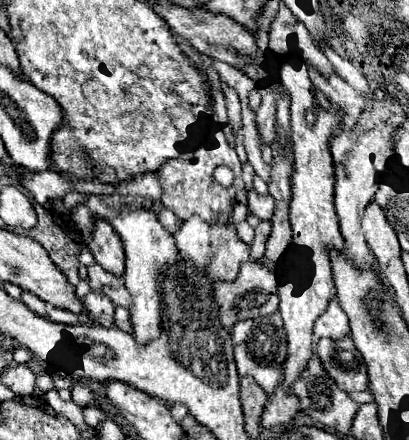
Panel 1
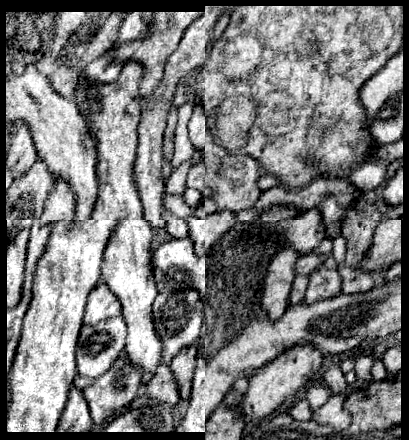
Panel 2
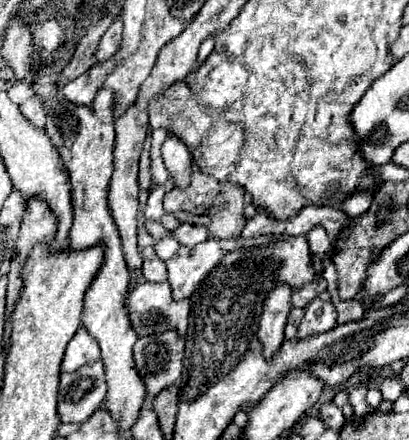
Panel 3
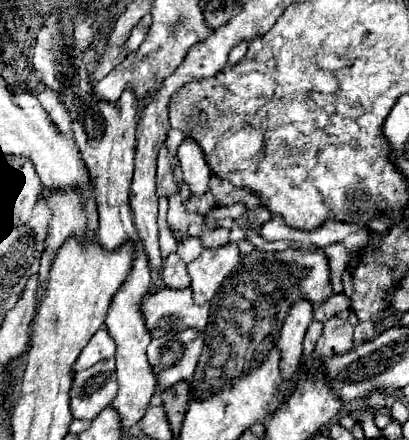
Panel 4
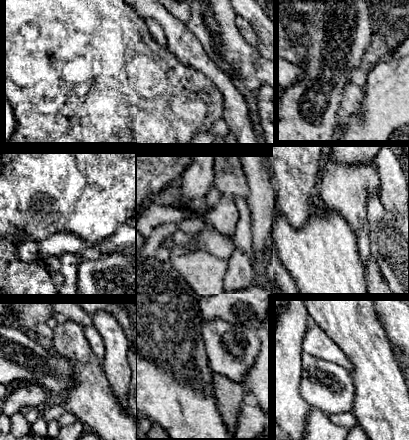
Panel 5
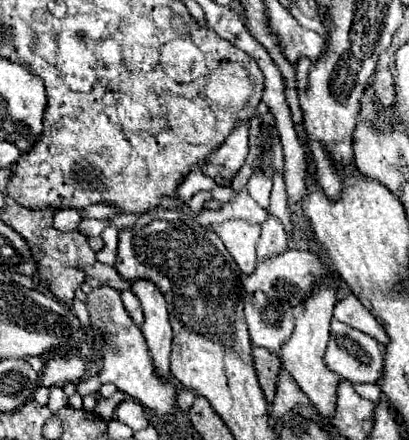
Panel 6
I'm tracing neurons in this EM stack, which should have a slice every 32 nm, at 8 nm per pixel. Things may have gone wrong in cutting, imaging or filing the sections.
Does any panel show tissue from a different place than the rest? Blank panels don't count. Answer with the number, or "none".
none

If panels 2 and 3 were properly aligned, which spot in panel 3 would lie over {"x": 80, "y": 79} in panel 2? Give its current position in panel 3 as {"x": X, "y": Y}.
{"x": 54, "y": 104}

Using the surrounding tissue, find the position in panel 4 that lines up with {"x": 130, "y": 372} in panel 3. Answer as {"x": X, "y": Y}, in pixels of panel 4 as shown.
{"x": 141, "y": 368}

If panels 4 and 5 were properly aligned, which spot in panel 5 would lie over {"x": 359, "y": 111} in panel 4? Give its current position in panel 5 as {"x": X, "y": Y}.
{"x": 43, "y": 105}

